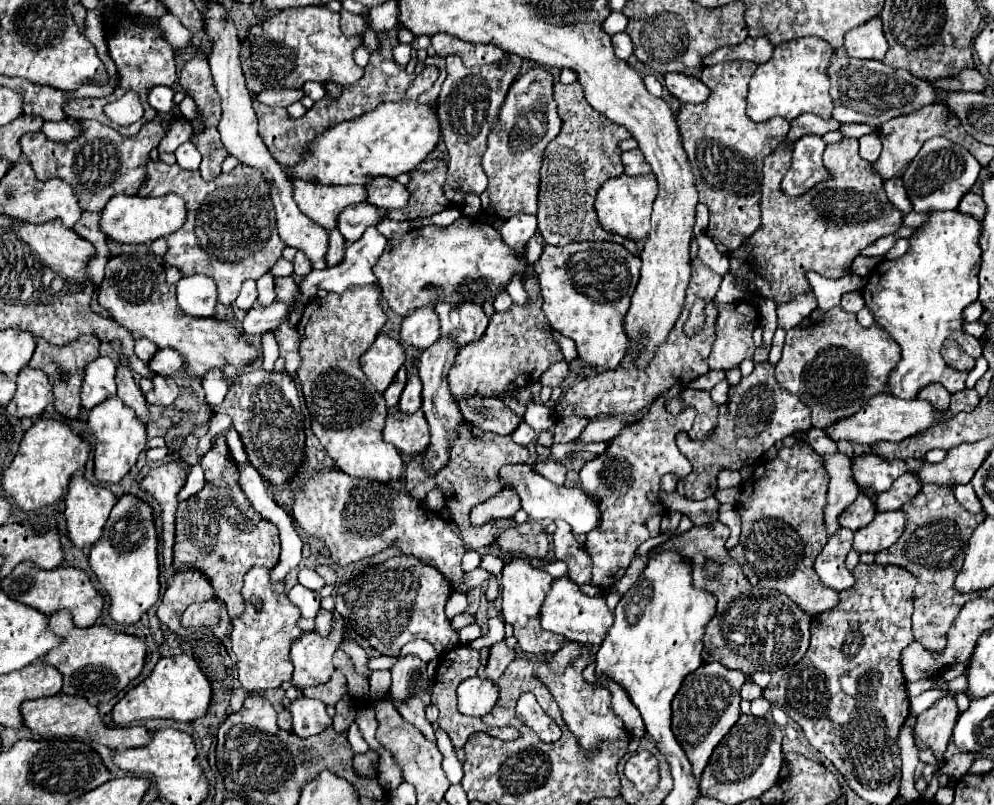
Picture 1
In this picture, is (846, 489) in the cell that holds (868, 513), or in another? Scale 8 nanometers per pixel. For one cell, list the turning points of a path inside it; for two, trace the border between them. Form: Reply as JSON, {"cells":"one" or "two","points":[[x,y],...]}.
{"cells":"two","points":[[841,527],[838,522],[839,513],[845,512],[845,509],[850,507],[850,504],[854,503],[858,494],[861,494],[863,491]]}

